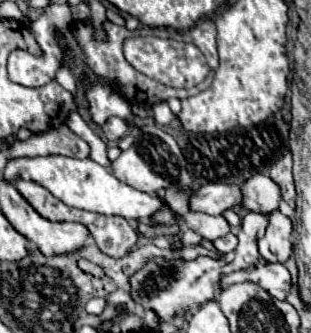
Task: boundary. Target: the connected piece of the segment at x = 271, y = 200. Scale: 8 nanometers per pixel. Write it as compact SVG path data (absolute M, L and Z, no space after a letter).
M255 174L251 178L247 178L241 186L241 206L253 212L273 212L277 210L279 202L281 202L281 194L279 194L279 186L263 176L263 174Z

